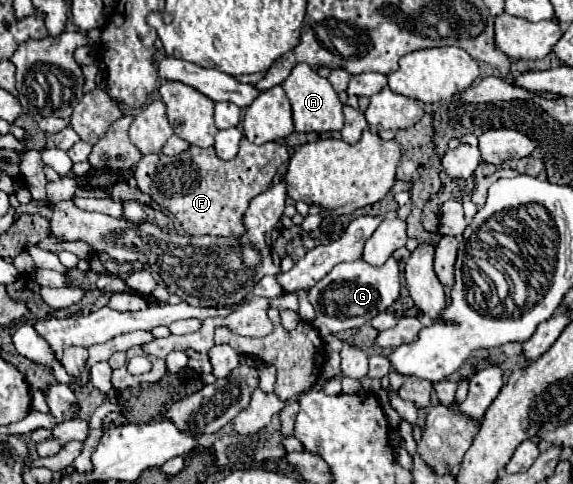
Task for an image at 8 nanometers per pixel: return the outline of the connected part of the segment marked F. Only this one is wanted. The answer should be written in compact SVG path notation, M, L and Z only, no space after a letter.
M246 138L240 140L240 152L234 160L220 160L214 148L190 146L178 156L148 154L142 156L134 170L138 188L148 194L160 208L172 212L186 234L190 236L234 236L244 232L242 216L250 200L266 192L272 184L276 170L288 162L286 146L278 142L252 144Z

